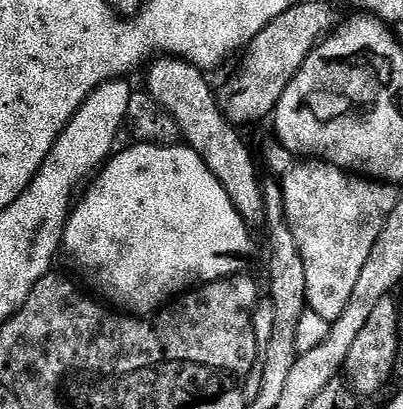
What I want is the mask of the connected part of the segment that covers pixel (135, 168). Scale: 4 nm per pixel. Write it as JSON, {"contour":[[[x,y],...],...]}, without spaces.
{"contour":[[[141,141],[135,142],[133,145],[135,147],[130,147],[127,151],[120,152],[121,150],[119,150],[97,172],[96,178],[89,184],[89,187],[91,186],[90,192],[83,199],[81,196],[77,200],[76,206],[70,212],[69,219],[66,220],[64,251],[67,251],[90,274],[91,281],[111,299],[109,302],[115,308],[121,309],[123,312],[135,317],[150,317],[155,313],[161,312],[171,300],[181,296],[187,289],[193,289],[199,285],[208,283],[215,283],[218,279],[229,279],[243,274],[247,270],[246,266],[254,259],[254,243],[250,240],[249,229],[246,228],[247,220],[244,218],[242,212],[238,210],[230,194],[226,192],[226,187],[214,176],[210,166],[189,145],[164,147]]]}

